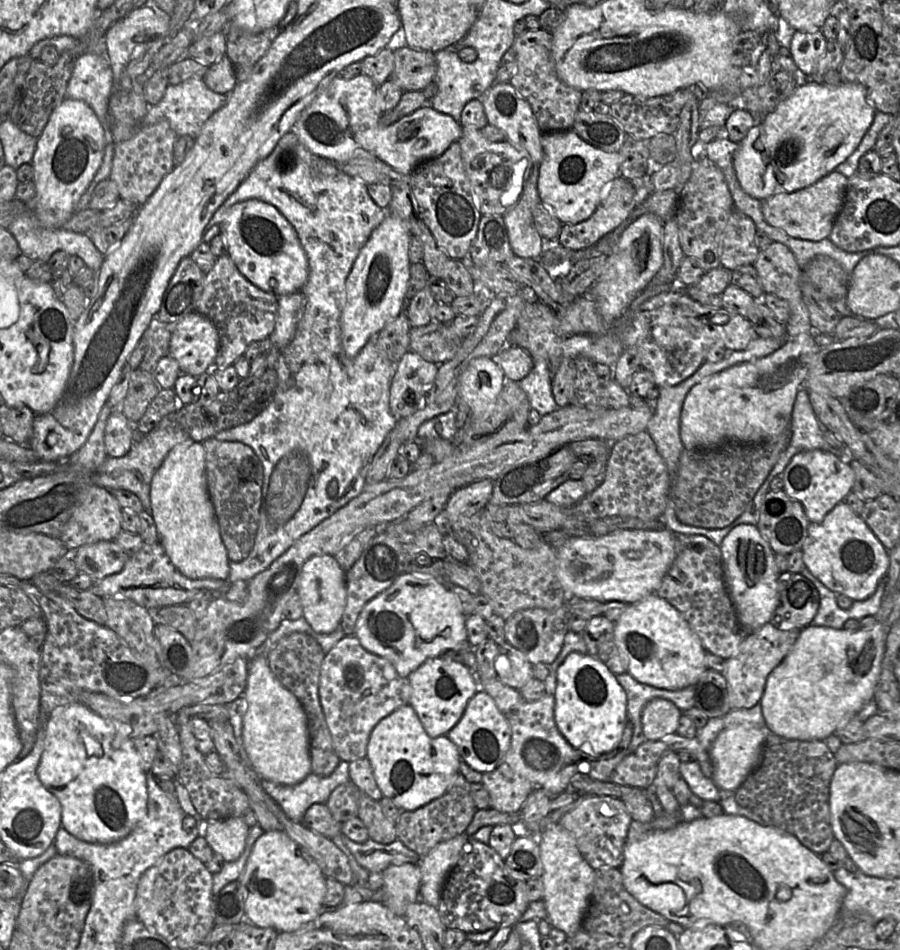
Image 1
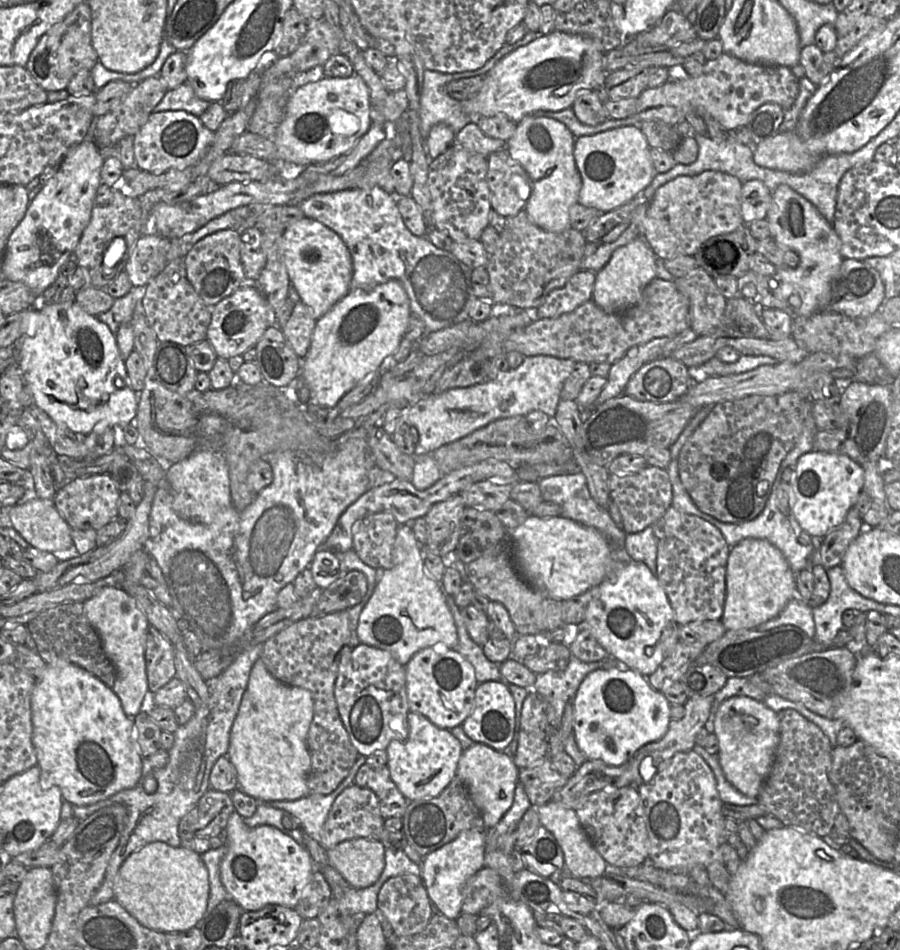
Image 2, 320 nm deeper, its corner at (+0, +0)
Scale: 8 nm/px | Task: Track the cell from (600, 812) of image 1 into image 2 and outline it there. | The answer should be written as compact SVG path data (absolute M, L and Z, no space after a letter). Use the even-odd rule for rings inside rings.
M625 786L594 792L575 812L593 846L610 866L636 867L647 860L649 840L638 788Z

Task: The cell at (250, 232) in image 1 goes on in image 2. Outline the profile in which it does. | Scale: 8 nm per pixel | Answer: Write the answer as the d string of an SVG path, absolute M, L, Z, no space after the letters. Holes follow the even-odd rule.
M303 218L283 232L282 253L290 283L300 301L310 307L318 320L350 292L352 258L342 238L322 223Z

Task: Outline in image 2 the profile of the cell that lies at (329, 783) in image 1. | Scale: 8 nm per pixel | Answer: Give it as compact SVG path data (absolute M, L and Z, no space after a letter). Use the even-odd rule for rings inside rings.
M359 754L347 777L339 784L339 786L332 793L328 795L308 794L297 800L280 800L259 803L266 803L269 806L285 810L288 813L292 814L297 819L299 819L305 833L320 843L322 837L322 829L334 800L344 789L353 784L356 773L358 772L359 768L365 764L366 759L366 756Z

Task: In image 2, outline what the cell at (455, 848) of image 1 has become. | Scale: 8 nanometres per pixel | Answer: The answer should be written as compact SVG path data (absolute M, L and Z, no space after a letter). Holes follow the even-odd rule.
M485 831L461 832L454 840L423 857L421 879L440 913L456 920L462 914L463 890L468 880L484 867Z

